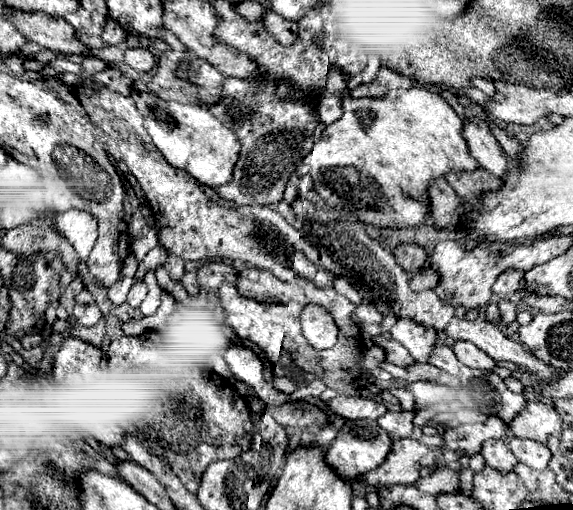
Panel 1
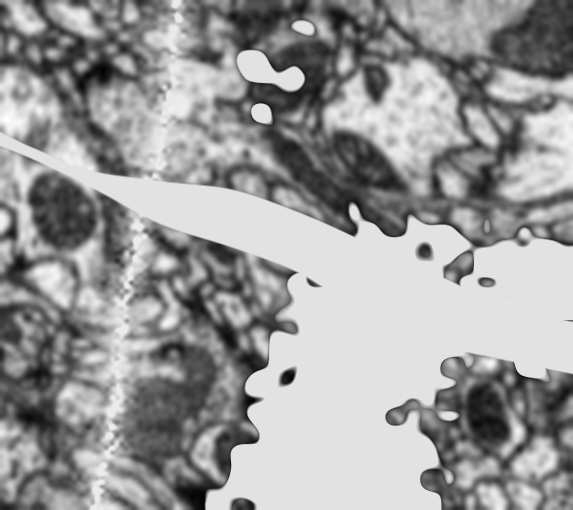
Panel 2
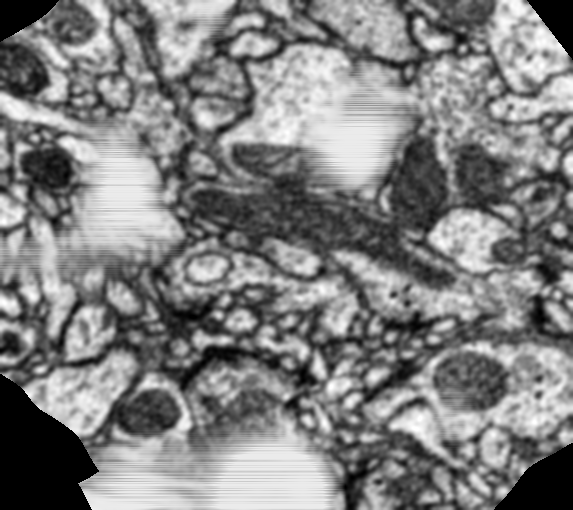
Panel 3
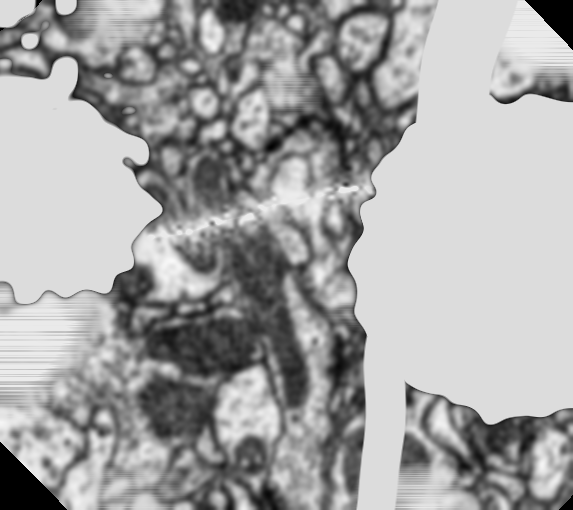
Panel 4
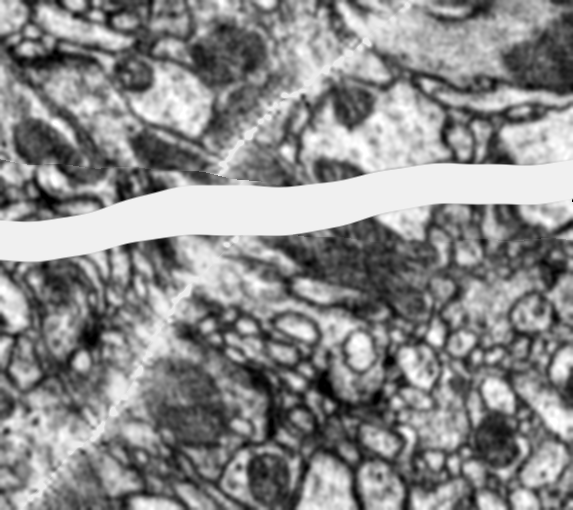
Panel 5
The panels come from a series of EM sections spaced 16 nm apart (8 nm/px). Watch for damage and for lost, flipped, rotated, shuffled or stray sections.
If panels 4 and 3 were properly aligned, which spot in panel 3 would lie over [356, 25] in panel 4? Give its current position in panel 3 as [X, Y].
[77, 326]

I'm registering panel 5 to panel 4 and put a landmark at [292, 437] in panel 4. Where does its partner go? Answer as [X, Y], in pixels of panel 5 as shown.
[118, 115]

